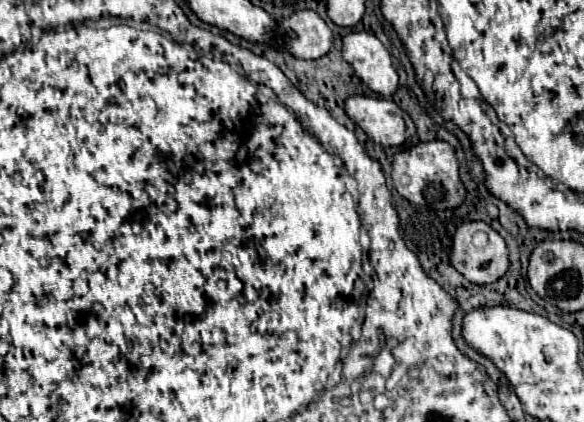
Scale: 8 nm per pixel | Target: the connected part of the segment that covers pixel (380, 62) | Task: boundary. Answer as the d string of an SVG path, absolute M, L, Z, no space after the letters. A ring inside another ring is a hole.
M366 31L348 33L342 39L342 55L352 63L356 75L376 93L390 97L398 89L398 73L390 51L382 41Z

